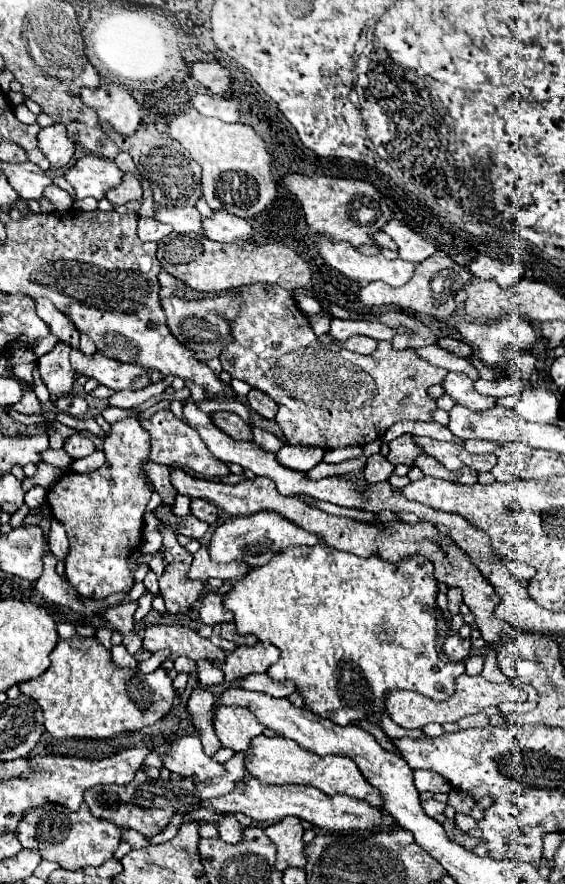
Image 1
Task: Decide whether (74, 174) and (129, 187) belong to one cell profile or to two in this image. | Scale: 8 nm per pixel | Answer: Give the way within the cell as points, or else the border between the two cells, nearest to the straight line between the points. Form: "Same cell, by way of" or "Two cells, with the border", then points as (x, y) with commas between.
Two cells, with the border (105, 198), (105, 193), (109, 191), (109, 189), (113, 189), (113, 187), (116, 187), (116, 184), (121, 183), (124, 175)

